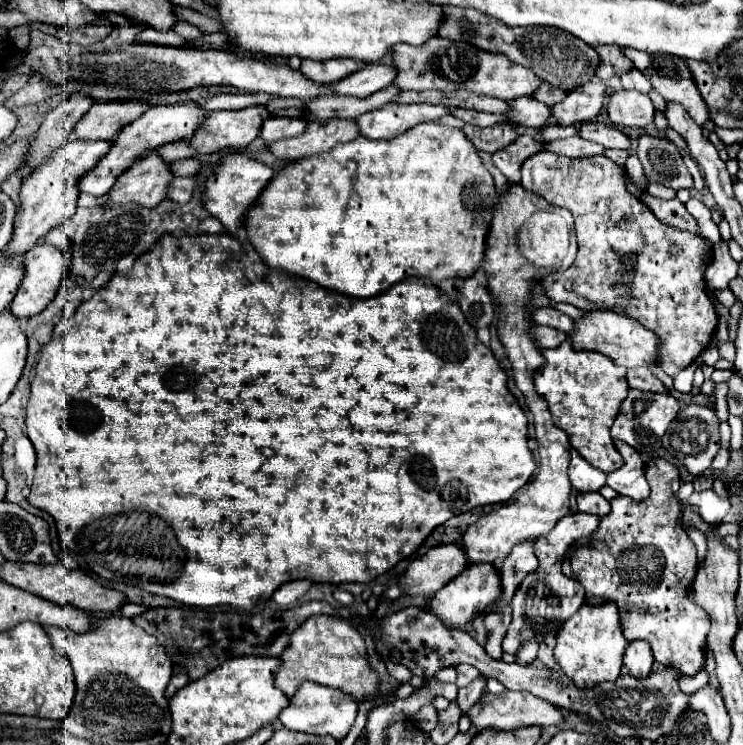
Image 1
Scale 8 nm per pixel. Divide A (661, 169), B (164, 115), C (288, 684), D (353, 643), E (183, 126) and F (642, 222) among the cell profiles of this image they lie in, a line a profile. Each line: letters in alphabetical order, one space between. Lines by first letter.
A
B E
C D
F

